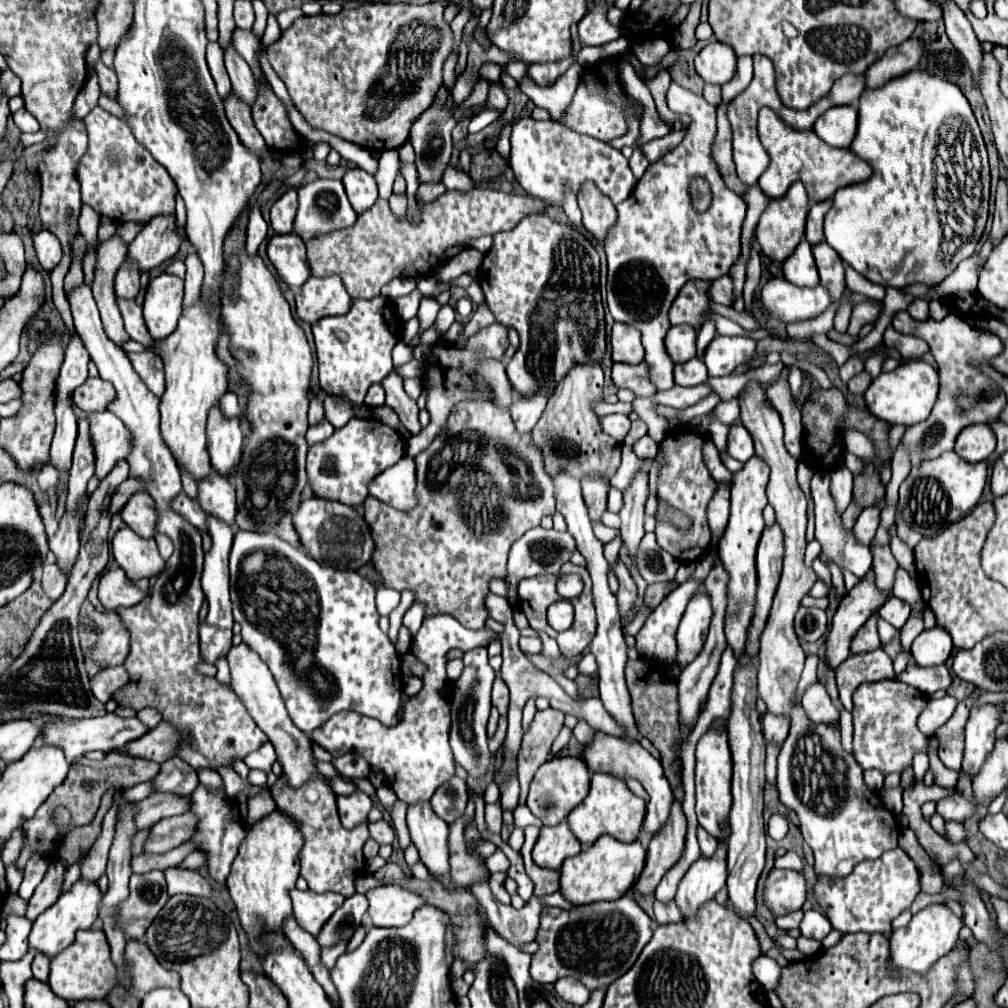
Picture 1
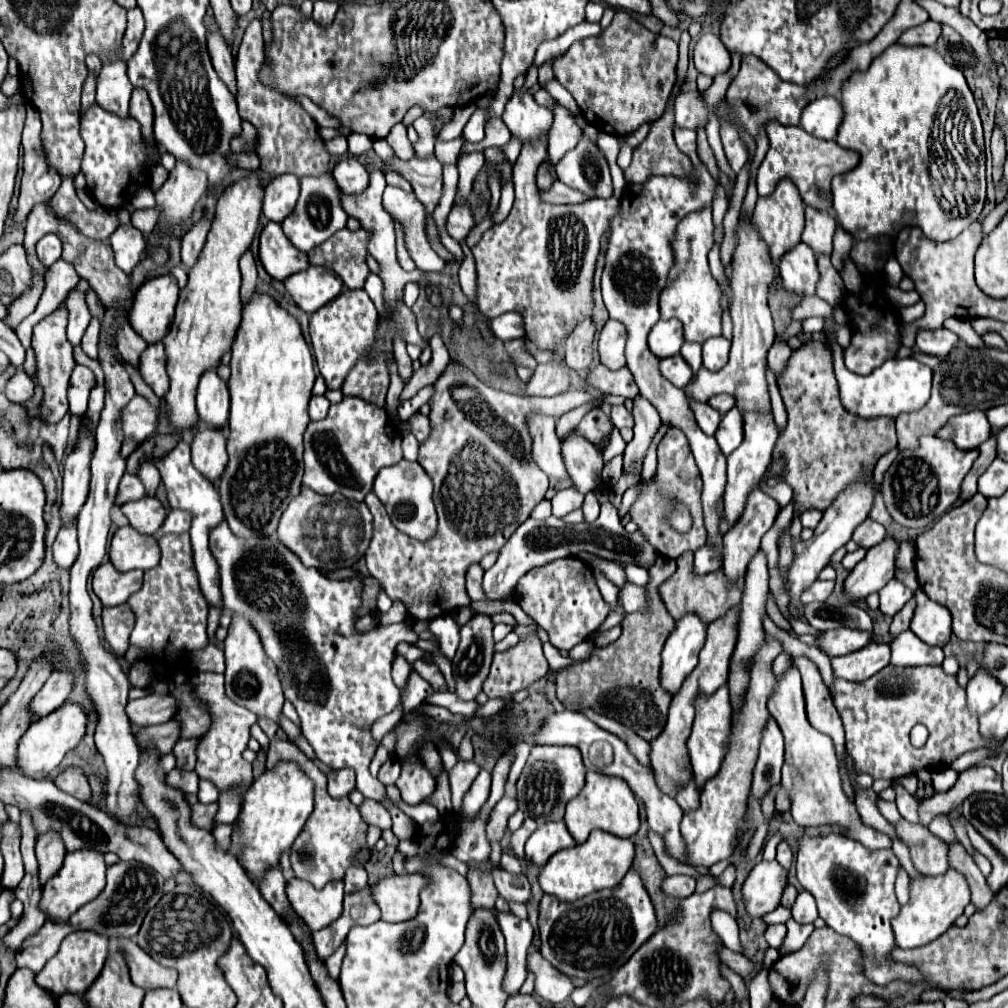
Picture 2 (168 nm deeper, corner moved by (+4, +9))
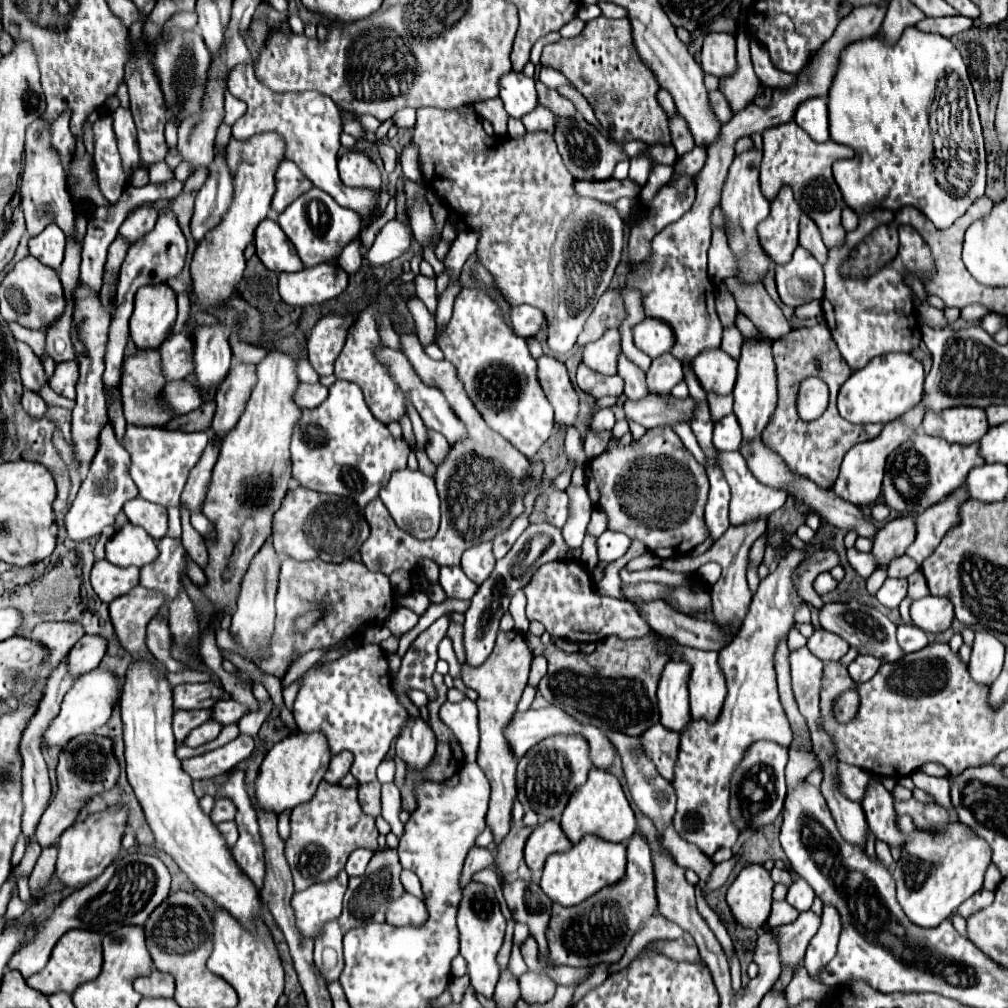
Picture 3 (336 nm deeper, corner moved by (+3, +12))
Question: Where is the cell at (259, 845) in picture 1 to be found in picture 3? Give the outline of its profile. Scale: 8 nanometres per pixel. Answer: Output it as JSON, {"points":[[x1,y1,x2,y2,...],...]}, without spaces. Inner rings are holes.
{"points":[[290,735,276,743,264,757,260,765,260,773,256,777,256,803,264,813,284,813,294,809,296,805,308,803,316,789,318,783,324,779,324,773,330,763,330,751,326,751,326,741,322,735]]}

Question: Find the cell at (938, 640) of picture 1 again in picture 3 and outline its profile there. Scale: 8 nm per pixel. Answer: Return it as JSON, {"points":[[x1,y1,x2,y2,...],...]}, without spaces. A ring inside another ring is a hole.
{"points":[[934,595,922,597,910,607,912,623,926,633,942,633,954,621,954,609,948,599,938,599]]}

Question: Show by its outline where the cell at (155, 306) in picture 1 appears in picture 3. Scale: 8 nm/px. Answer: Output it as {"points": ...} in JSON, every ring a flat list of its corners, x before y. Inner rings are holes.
{"points":[[166,283,140,287,130,317,130,337,138,347,162,345,176,321,176,293]]}

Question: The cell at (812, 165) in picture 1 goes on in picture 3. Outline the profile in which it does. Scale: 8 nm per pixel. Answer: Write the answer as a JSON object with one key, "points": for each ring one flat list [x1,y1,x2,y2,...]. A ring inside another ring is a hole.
{"points":[[788,121,788,123,766,129,762,133,762,139,764,139,764,159,762,159,762,169,760,169,760,187,762,187,764,197,772,201,782,185,790,185,798,205,820,227,824,245,828,249,842,247,844,237,846,237,846,231,840,223,840,211,844,207,844,201,832,177,832,163,838,159,852,159,854,151,836,141,816,143,814,139,810,139,810,135,806,135,804,129,796,125,796,121]]}

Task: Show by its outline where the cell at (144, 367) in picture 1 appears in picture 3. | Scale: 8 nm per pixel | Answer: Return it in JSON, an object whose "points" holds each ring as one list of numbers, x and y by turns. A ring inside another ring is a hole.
{"points":[[170,335,162,345,160,345,160,357,162,357,162,373,166,381,176,381,176,379,186,379,194,371,194,357,190,355,192,343,186,339,186,335]]}

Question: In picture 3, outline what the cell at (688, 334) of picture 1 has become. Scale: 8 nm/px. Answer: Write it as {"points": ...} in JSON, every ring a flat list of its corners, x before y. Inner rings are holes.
{"points":[[646,319,646,323,638,323,634,327,634,343,652,359,660,357,662,353,670,351,674,345,674,331,662,319]]}

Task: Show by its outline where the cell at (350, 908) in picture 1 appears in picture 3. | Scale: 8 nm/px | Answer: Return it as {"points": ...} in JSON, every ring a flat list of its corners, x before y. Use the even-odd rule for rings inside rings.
{"points":[[366,849,354,851,354,853,350,855,348,863,346,863,346,873,348,873,350,877,360,877,360,875,364,875,366,865,368,865,368,861,370,861,372,855,374,855,374,853,372,853,372,851,366,851]]}

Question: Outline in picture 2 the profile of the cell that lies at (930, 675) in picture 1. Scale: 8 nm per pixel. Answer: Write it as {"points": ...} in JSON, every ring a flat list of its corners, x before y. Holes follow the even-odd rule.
{"points":[[911,630,901,632,891,642,891,664,895,666,937,666,943,662,943,650,927,646]]}

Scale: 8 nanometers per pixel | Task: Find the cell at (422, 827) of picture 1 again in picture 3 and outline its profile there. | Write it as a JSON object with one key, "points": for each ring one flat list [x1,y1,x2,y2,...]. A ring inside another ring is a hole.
{"points":[[410,717,410,723,402,729,402,735,398,735,394,749,396,757,406,763,408,771,422,773,430,765,436,749,436,739,430,725,422,719,416,721]]}

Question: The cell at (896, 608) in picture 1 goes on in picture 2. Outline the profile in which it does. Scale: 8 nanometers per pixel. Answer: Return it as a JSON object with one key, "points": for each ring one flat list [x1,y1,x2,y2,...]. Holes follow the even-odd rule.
{"points":[[893,578,893,580,889,580,889,582,881,588,879,596,881,596,879,610,881,610,883,614,887,614,887,616,895,616,895,614,903,608,903,604,913,596,913,590,905,588,905,584,901,584,901,582,897,582,897,580]]}

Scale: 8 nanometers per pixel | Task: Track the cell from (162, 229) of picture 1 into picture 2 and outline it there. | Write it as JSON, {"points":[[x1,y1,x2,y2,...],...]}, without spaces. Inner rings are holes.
{"points":[[177,162,169,172,169,180,163,184,157,196,157,204,163,208,161,222,181,222,189,218,197,200,207,192,205,174,197,174,197,170,189,170,185,162]]}

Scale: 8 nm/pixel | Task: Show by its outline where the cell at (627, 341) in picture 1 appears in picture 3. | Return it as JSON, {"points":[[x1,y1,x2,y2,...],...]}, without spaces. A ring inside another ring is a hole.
{"points":[[608,329,598,341,584,347,582,361,598,373,614,375,618,373,618,355,620,355,620,333]]}

